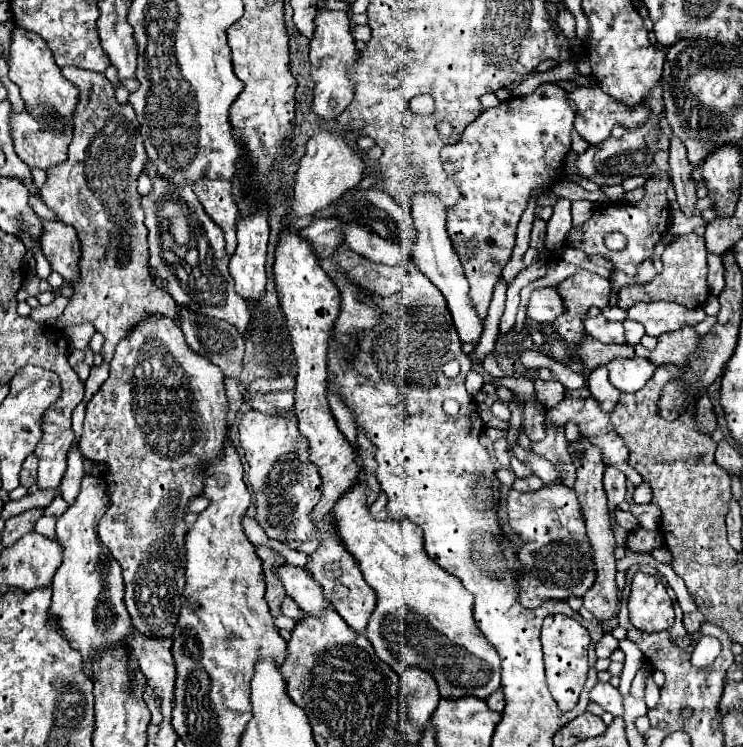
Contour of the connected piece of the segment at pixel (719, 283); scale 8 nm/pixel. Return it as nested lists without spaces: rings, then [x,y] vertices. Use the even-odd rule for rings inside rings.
[[[709,254],[707,256],[707,262],[709,262],[709,274],[707,274],[707,286],[709,286],[709,292],[713,296],[719,296],[721,290],[723,290],[723,264],[721,264],[721,256],[715,256],[715,254]]]

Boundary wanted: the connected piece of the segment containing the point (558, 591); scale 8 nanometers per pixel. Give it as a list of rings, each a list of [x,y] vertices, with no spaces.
[[[559,482],[531,494],[511,490],[507,496],[507,514],[511,528],[523,540],[519,548],[519,560],[523,564],[519,602],[525,608],[537,608],[545,600],[583,596],[593,586],[595,564],[591,562],[591,544],[573,490]]]

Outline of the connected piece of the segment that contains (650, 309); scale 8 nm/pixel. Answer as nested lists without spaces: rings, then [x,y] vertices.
[[[641,302],[627,310],[627,318],[641,322],[649,336],[661,336],[663,332],[675,332],[685,326],[695,326],[705,318],[703,308],[685,308],[673,302]]]

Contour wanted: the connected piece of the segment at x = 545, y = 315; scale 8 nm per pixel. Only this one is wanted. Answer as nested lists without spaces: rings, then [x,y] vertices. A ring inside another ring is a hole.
[[[537,288],[531,294],[527,316],[533,322],[553,322],[557,316],[563,314],[563,310],[563,298],[559,296],[557,288]]]

